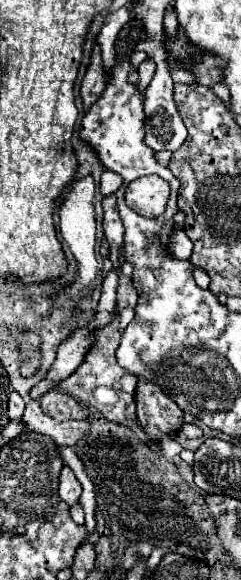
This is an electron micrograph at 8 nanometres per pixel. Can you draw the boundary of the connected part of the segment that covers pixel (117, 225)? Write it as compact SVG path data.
M116 195L104 197L102 209L104 209L104 221L102 221L104 237L110 243L110 261L114 263L114 267L118 267L118 255L120 255L120 247L124 243L124 227L122 227L118 209L116 209Z

